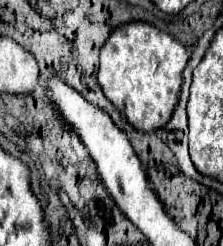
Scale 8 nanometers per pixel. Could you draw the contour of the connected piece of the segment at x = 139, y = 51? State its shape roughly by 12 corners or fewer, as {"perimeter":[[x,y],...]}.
{"perimeter":[[128,23],[100,51],[98,83],[134,129],[172,117],[186,47]]}

